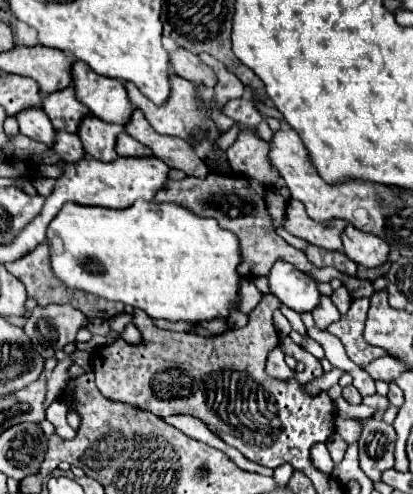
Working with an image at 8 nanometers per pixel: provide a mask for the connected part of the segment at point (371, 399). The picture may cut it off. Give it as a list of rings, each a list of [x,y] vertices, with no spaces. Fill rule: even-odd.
[[[374,394],[363,398],[362,403],[384,412],[389,407],[390,403],[386,396],[379,396]]]

